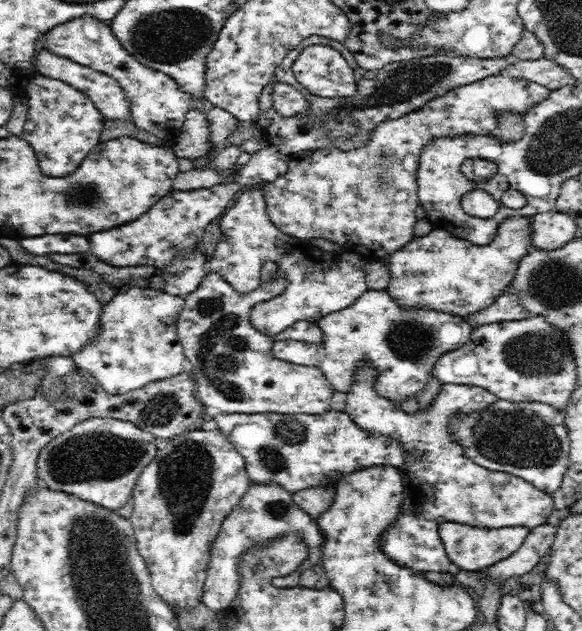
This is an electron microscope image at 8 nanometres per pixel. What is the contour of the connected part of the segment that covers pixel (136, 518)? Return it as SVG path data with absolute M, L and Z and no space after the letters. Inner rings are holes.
M193 430L193 432L187 431L186 433L174 436L172 439L168 439L165 447L161 448L161 450L158 449L155 458L153 458L153 460L141 472L132 495L134 507L133 513L128 519L131 521L132 528L134 529L137 549L143 557L143 560L147 563L147 568L150 570L152 587L162 598L164 603L167 603L170 607L175 607L175 609L181 609L183 611L195 609L197 604L200 604L202 600L203 586L209 568L209 561L211 558L210 552L213 542L219 535L223 520L225 520L225 517L229 516L229 514L237 508L240 504L241 498L246 494L250 486L251 481L246 472L245 459L229 442L229 438L227 438L220 430L211 430L211 432L205 432L205 430Z

